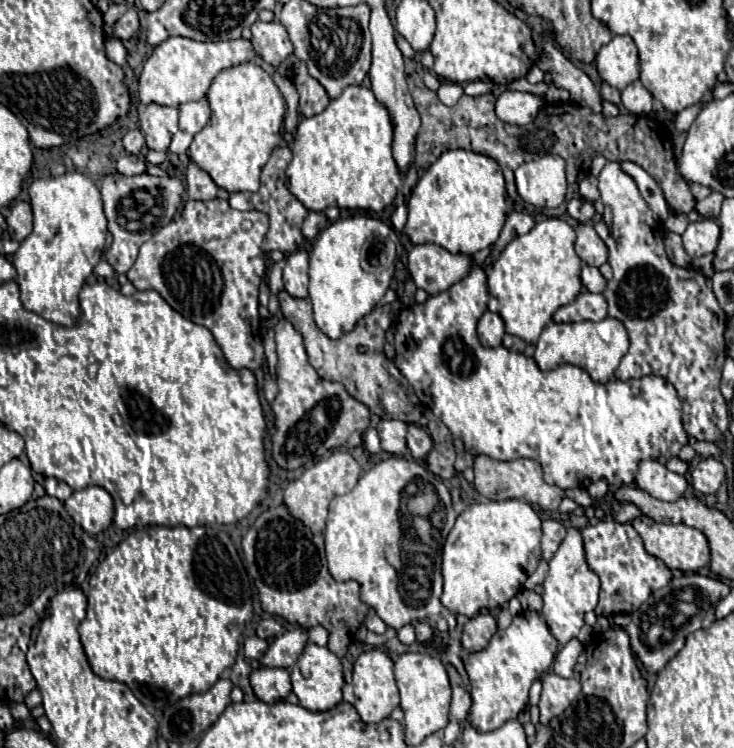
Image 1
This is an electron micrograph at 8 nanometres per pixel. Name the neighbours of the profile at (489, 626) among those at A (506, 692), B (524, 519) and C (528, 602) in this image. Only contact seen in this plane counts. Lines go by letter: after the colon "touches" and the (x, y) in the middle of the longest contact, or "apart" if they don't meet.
A: touches (482, 647)
B: touches (482, 610)
C: apart

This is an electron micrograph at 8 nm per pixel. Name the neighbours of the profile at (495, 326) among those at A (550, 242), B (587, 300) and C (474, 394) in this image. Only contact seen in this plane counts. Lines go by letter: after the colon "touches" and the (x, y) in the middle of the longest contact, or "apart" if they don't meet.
A: touches (500, 316)
B: apart
C: touches (479, 338)

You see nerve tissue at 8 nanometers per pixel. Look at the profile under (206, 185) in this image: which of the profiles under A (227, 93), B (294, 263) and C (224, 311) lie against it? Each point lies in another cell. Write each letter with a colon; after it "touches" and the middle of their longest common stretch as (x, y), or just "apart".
A: touches (206, 172)
B: apart
C: touches (202, 200)

